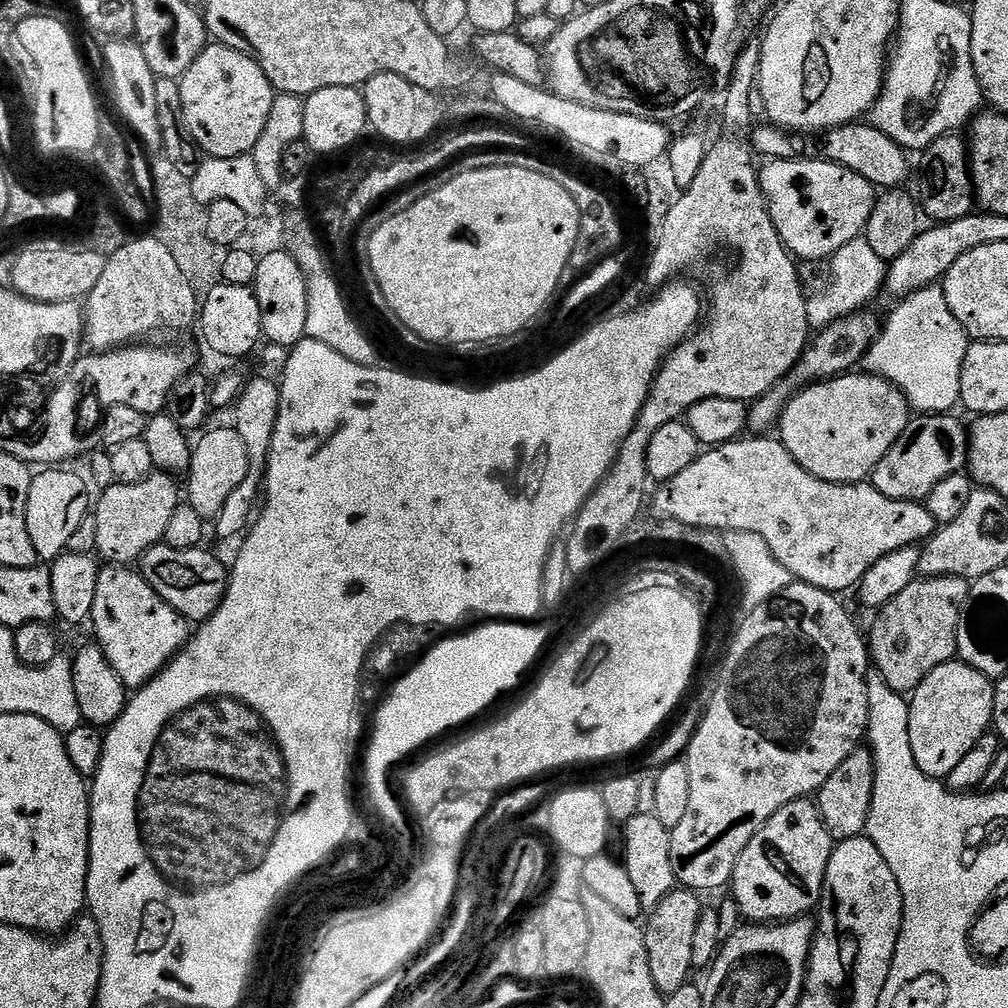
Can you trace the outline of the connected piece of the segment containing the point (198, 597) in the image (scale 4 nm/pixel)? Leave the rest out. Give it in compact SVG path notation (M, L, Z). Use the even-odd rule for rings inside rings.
M158 543L139 561L138 568L144 577L144 581L172 607L189 622L203 622L209 620L218 610L218 606L224 601L224 595L228 589L228 578L230 575L226 564L223 564L212 552L207 552L207 547L187 548L178 550L166 543Z

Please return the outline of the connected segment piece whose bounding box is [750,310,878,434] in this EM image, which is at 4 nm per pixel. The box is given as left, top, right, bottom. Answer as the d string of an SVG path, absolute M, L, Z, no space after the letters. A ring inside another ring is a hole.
M864 310L854 312L815 333L814 339L804 349L792 371L775 388L770 389L766 395L751 405L750 428L753 433L764 434L769 431L767 428L775 429L780 415L784 413L784 405L792 399L797 390L822 380L831 380L834 376L851 373L855 369L852 367L867 357L868 349L876 343L878 335L878 320L876 324L875 318L867 316L868 314Z

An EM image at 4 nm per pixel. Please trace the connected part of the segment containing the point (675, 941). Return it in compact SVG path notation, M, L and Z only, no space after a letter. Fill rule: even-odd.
M673 890L661 899L657 908L651 909L649 916L652 917L648 924L643 925L650 974L662 994L676 991L679 993L685 987L683 984L687 982L688 975L693 975L691 950L702 911L700 900L701 897L691 890Z

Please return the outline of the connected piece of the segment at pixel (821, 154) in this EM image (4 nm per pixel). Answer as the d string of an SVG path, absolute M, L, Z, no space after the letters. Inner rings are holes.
M771 122L765 128L757 130L750 136L750 144L757 153L768 160L821 160L846 166L877 190L887 190L907 185L909 153L894 138L886 138L871 122L853 122L837 128L829 128L819 134L809 134L804 130L789 130ZM760 151L760 152L759 152Z

